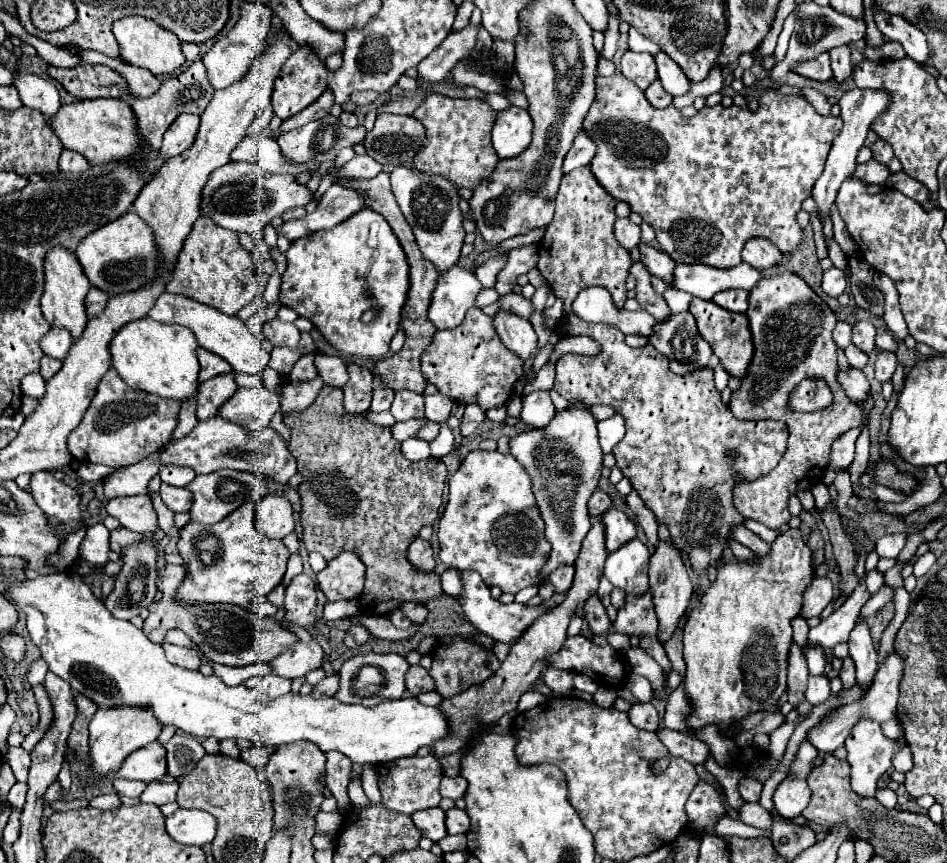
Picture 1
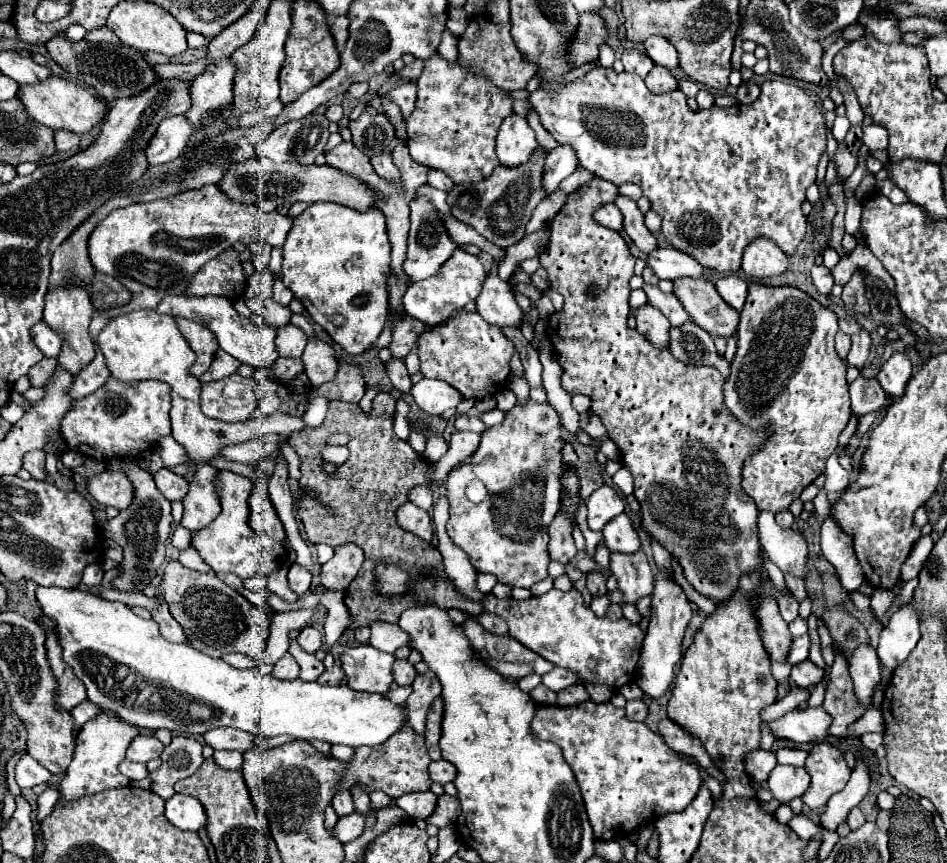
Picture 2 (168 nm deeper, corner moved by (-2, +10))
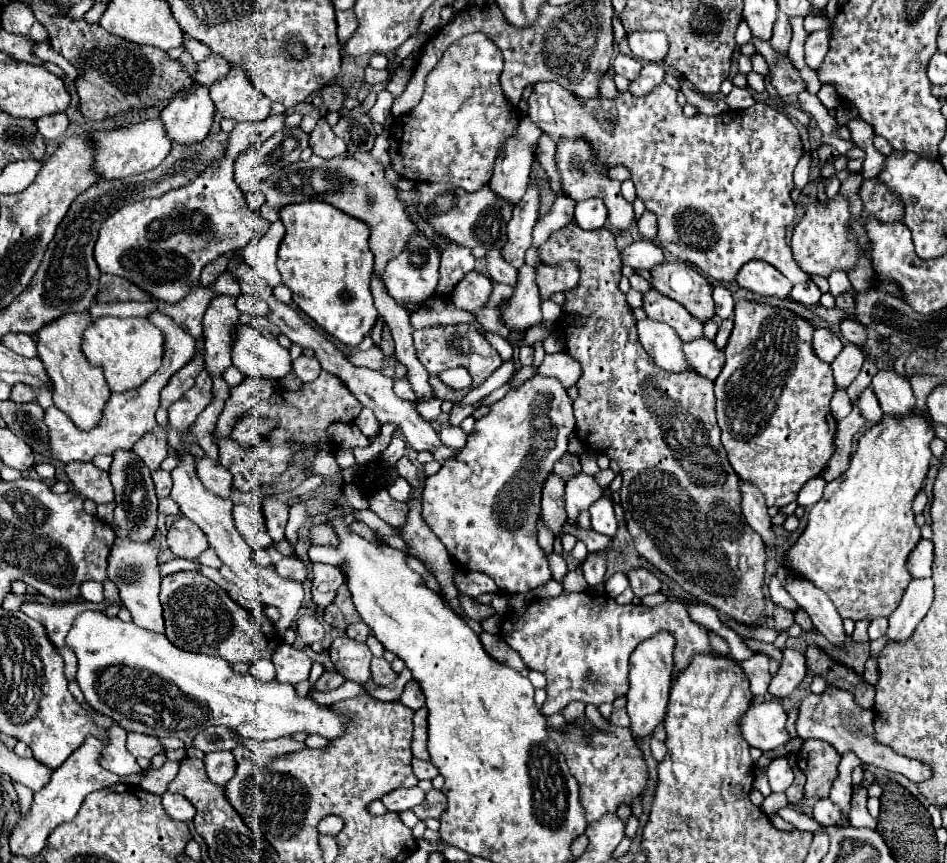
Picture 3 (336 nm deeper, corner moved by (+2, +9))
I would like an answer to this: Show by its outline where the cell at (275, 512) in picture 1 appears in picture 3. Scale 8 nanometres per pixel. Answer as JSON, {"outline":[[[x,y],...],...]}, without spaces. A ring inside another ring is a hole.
{"outline":[[[234,505],[232,509],[234,525],[250,549],[266,549],[272,545],[272,539],[266,533],[266,519],[258,507],[252,505]]]}

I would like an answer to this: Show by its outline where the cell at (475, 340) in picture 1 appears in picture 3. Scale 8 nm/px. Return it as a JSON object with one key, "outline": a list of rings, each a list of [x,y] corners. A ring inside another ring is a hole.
{"outline":[[[458,323],[458,325],[432,325],[432,327],[424,327],[424,329],[416,329],[414,331],[414,347],[416,347],[416,355],[420,359],[420,363],[428,369],[430,379],[428,383],[432,383],[432,391],[436,391],[436,397],[442,401],[452,401],[458,403],[468,389],[462,391],[454,391],[450,387],[446,387],[436,375],[444,369],[452,369],[452,367],[466,367],[470,377],[472,377],[472,387],[482,385],[500,365],[502,359],[498,355],[498,351],[476,331],[474,325],[470,323]]]}

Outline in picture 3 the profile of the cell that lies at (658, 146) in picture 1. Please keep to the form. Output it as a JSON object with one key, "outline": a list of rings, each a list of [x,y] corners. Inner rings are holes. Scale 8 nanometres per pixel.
{"outline":[[[536,83],[528,105],[528,117],[554,141],[586,139],[596,149],[600,167],[624,165],[630,169],[638,199],[658,217],[656,239],[660,247],[676,259],[696,265],[696,269],[716,281],[734,281],[740,267],[754,259],[774,265],[794,285],[810,279],[796,267],[786,243],[786,227],[796,215],[790,191],[794,187],[792,171],[802,157],[802,141],[796,125],[778,107],[756,103],[746,111],[726,111],[716,117],[684,117],[676,103],[676,89],[668,83],[660,83],[644,97],[634,97],[626,91],[618,93],[614,101],[600,97],[588,103],[582,103],[558,83]]]}

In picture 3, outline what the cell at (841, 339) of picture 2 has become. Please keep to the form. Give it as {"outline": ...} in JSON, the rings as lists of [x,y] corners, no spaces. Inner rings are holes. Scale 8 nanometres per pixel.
{"outline":[[[814,329],[812,333],[812,349],[816,353],[816,357],[820,357],[826,363],[832,363],[838,353],[842,351],[842,341],[828,329]]]}

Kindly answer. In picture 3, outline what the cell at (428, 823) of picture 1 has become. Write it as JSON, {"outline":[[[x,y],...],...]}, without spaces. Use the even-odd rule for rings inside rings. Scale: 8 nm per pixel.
{"outline":[[[408,787],[408,789],[396,789],[396,791],[392,791],[392,793],[388,793],[388,795],[384,795],[380,801],[384,803],[384,807],[388,809],[388,811],[394,811],[394,813],[398,813],[398,811],[406,811],[406,809],[414,809],[416,805],[420,805],[422,801],[426,799],[426,793],[420,789],[420,787]]]}

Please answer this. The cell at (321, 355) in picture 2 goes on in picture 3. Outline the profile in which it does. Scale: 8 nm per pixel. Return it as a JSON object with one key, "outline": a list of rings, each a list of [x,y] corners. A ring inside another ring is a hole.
{"outline":[[[300,355],[294,361],[294,373],[302,379],[302,381],[314,381],[320,375],[320,363],[316,357],[306,357]]]}

